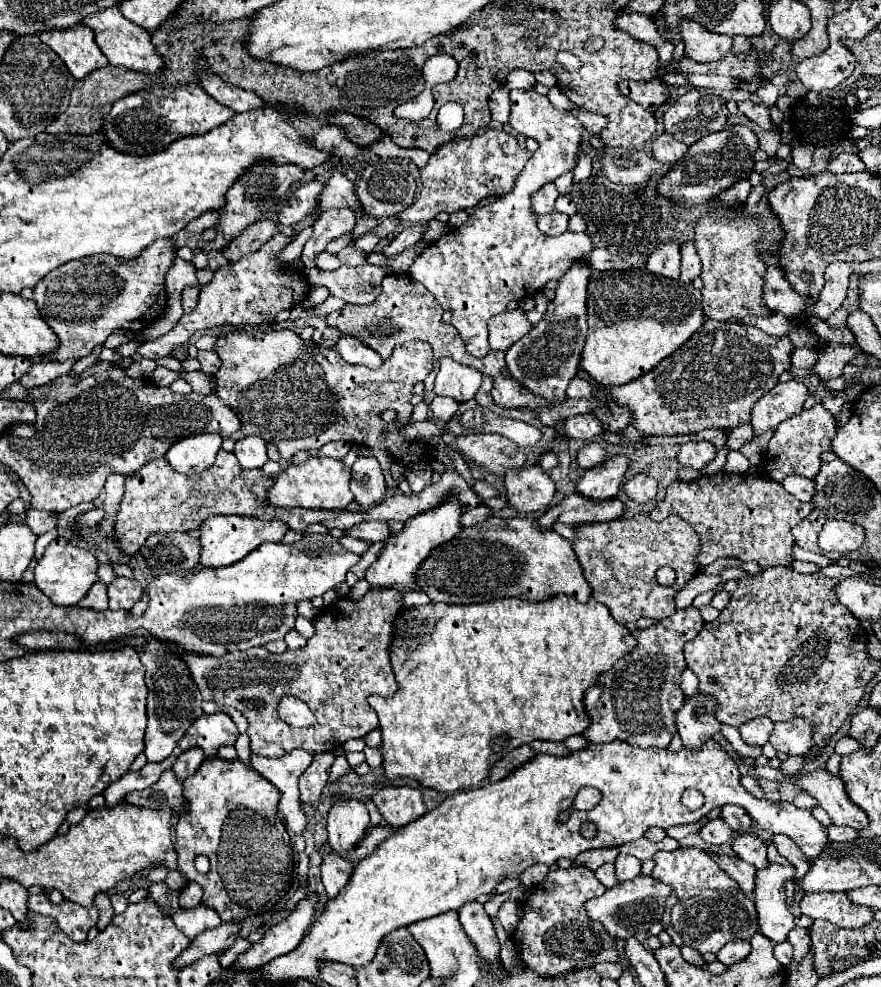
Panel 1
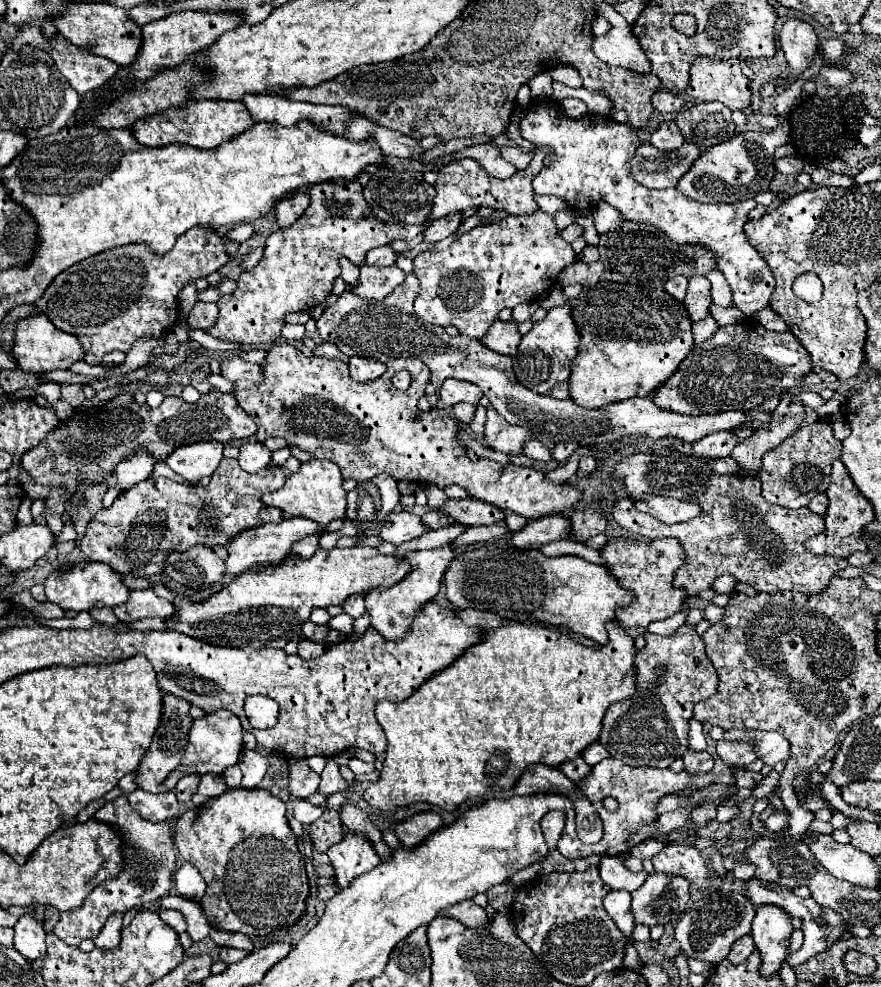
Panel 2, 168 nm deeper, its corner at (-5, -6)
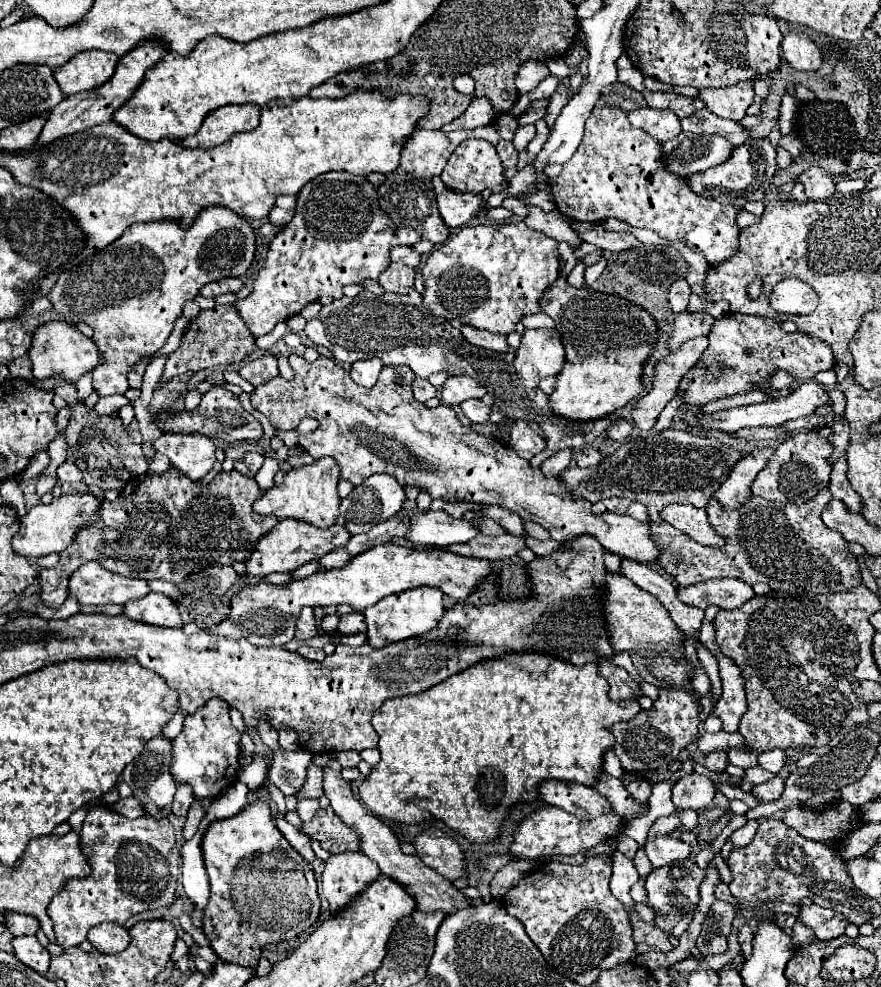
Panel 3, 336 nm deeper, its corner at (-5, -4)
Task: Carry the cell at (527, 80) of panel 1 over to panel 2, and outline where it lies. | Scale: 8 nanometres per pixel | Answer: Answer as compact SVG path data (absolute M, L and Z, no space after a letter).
M548 72L536 74L528 82L528 86L532 90L532 98L550 98L552 96L552 78L548 76Z

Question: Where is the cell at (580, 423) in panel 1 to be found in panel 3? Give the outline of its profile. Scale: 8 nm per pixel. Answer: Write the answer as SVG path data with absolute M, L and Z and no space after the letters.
M560 450L556 456L550 456L546 462L542 462L540 470L544 476L558 476L572 460L572 450Z

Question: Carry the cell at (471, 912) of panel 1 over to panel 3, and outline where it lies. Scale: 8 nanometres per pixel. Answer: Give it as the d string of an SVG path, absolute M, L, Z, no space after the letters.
M330 758L324 766L322 766L322 772L324 772L324 796L330 800L330 806L332 810L342 818L344 824L348 824L350 828L356 830L356 834L360 834L362 838L362 852L372 858L380 872L388 878L392 878L394 882L398 882L400 886L404 886L404 890L408 894L412 894L412 898L416 900L416 908L420 906L420 910L444 910L446 914L452 914L460 908L466 908L468 902L466 902L466 896L460 894L458 888L454 888L446 878L438 876L436 870L428 868L420 858L416 856L406 856L400 848L400 842L398 838L392 834L392 830L378 818L374 816L370 810L366 810L366 806L362 806L354 794L352 794L352 788L350 784L342 778L342 766Z

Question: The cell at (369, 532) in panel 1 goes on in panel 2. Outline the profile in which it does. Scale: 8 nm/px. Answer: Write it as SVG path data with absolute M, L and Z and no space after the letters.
M398 510L398 512L388 514L384 524L380 526L378 536L390 544L402 544L406 540L418 538L420 534L424 534L424 530L428 530L428 528L422 526L420 516L416 516L408 510Z

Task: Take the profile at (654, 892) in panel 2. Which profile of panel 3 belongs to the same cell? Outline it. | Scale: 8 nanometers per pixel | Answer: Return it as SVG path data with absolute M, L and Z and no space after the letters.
M690 856L688 860L670 864L670 866L662 866L656 868L648 874L646 878L646 892L648 892L648 900L654 908L658 908L662 914L672 914L672 916L686 916L690 912L696 910L698 906L698 884L702 882L704 872L698 868L694 856Z

